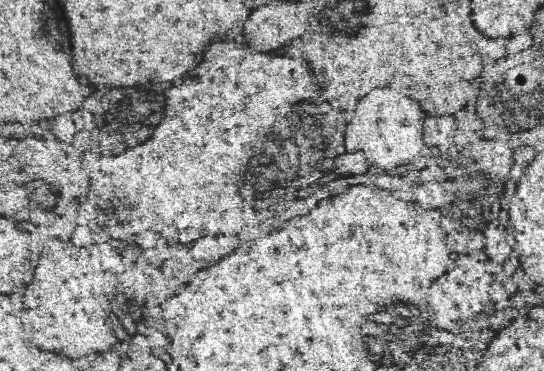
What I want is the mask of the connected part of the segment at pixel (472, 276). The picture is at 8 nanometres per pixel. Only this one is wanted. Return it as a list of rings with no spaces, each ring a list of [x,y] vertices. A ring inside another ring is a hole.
[[[459,256],[455,264],[443,276],[439,276],[427,290],[429,306],[433,310],[431,314],[433,326],[455,334],[467,334],[473,320],[479,316],[481,308],[487,304],[491,296],[491,286],[493,278],[481,260],[477,260],[475,256]]]

